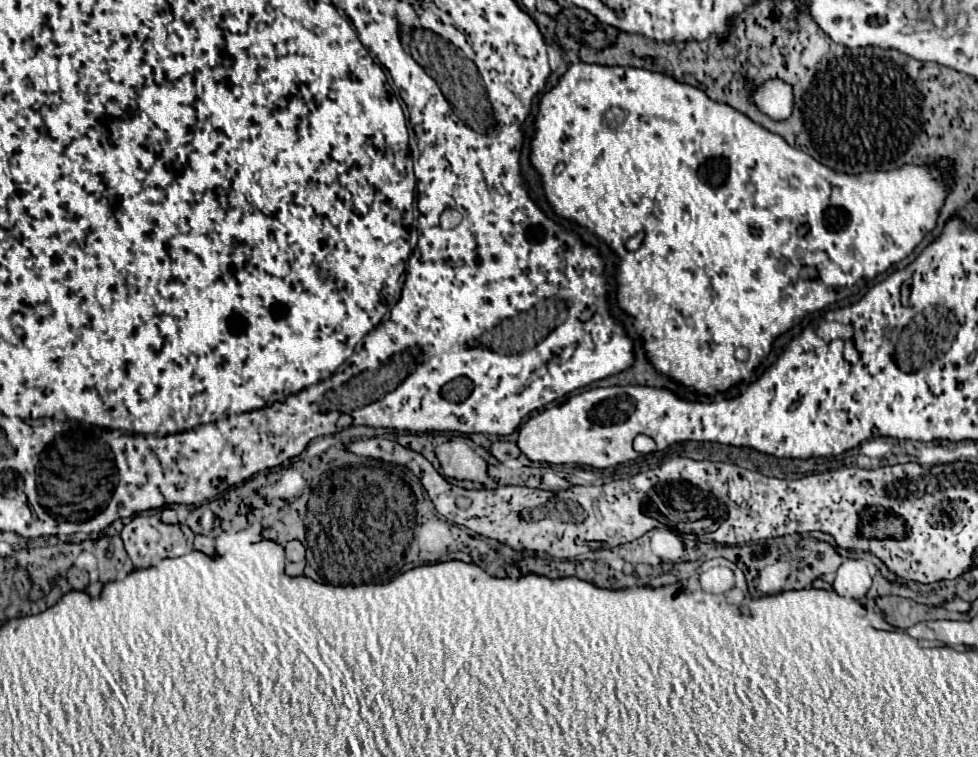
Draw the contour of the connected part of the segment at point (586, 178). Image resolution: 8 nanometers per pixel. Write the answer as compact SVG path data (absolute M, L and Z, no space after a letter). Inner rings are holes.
M583 61L569 65L567 71L559 77L557 85L553 85L541 97L539 113L535 117L529 163L539 173L545 197L555 215L589 229L599 239L603 239L617 255L617 307L625 311L639 329L649 363L671 381L677 381L689 391L705 395L709 399L713 399L715 393L723 393L733 385L749 379L771 353L773 341L785 331L793 329L797 323L801 323L805 315L821 311L845 297L857 295L867 285L867 281L877 277L877 273L885 273L891 265L911 255L913 249L923 241L925 233L935 229L939 211L955 185L955 175L949 171L953 161L945 157L933 161L931 165L901 165L899 169L891 171L867 171L859 175L847 175L815 161L801 149L787 145L783 137L763 129L733 107L709 99L701 89L677 83L667 75L647 69L605 67ZM635 235L643 235L641 245L635 251L629 251L627 243ZM737 347L745 347L749 351L747 361L735 359Z

